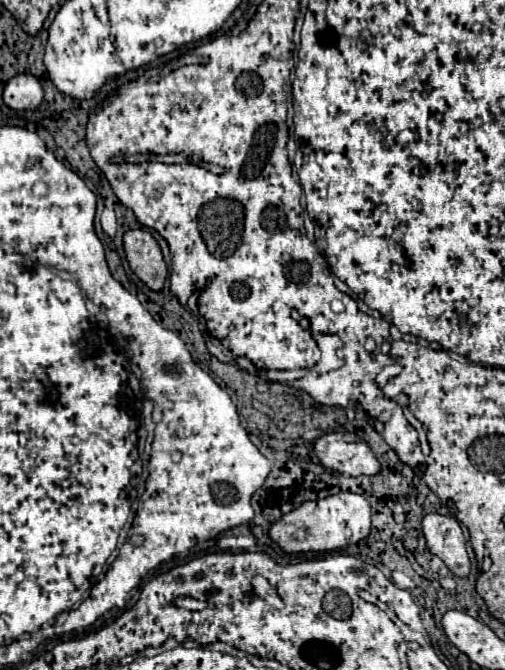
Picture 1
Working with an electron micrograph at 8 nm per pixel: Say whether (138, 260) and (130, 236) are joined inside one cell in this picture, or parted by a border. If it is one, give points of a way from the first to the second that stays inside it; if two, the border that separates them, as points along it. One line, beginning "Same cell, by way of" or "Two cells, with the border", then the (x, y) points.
Same cell, by way of (130, 248)

